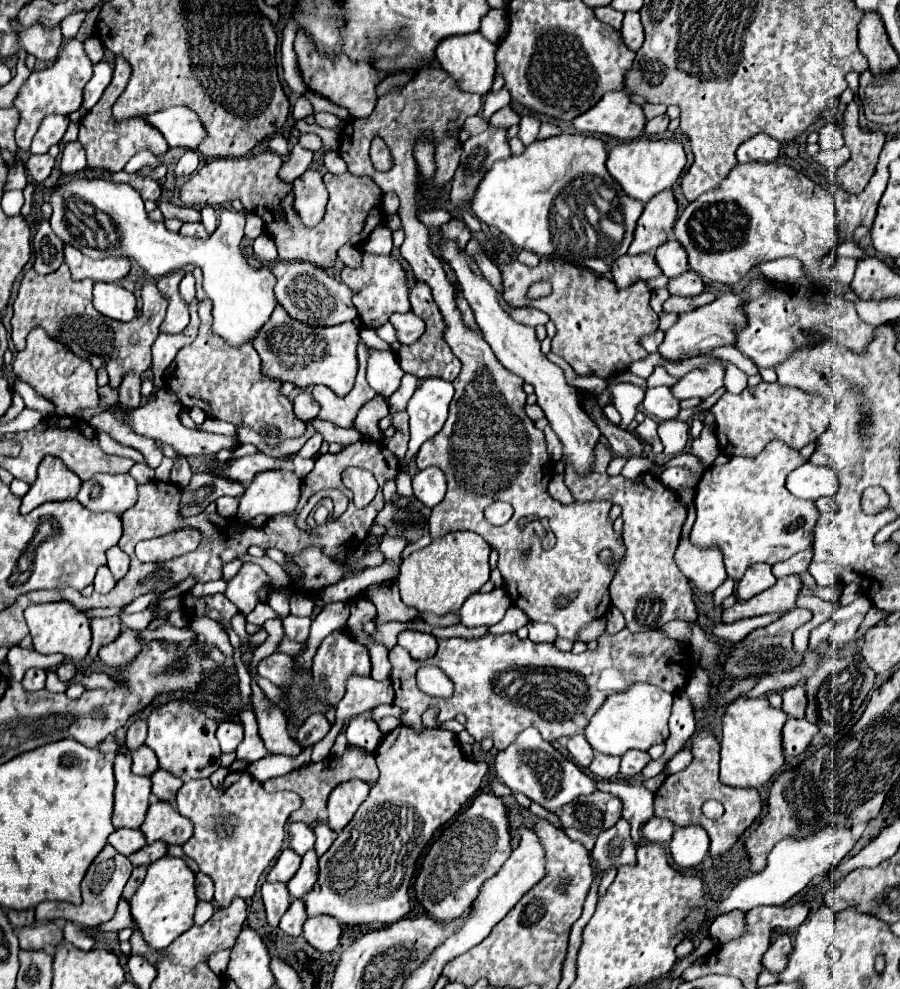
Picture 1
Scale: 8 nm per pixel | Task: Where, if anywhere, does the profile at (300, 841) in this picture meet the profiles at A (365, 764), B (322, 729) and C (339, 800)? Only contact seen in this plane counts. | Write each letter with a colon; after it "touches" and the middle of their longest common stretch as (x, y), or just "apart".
A: touches (302, 821)
B: apart
C: apart

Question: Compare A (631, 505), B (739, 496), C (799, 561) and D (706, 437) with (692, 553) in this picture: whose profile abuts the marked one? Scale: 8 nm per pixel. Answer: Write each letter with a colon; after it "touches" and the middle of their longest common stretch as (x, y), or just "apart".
A: touches (678, 567)
B: touches (710, 547)
C: apart
D: apart

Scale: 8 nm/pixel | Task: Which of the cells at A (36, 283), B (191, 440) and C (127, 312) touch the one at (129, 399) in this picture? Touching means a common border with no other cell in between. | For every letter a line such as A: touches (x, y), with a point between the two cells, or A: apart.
A: touches (128, 373)
B: touches (128, 407)
C: apart

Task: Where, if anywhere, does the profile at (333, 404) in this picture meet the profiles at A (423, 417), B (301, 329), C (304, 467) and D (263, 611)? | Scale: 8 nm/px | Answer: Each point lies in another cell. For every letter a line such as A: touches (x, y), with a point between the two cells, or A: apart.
A: apart
B: touches (354, 379)
C: apart
D: apart

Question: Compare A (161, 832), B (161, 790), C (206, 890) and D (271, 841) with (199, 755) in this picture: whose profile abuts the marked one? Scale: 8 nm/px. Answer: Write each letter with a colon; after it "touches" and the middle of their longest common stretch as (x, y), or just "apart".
A: apart
B: touches (171, 773)
C: apart
D: touches (196, 778)

